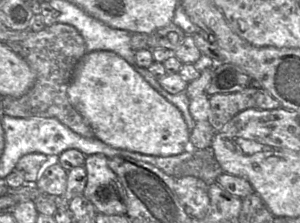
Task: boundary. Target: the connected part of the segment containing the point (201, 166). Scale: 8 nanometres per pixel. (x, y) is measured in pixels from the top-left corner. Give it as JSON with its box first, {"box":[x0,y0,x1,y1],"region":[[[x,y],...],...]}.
{"box":[180,147,224,185],"region":[[[210,147],[204,150],[192,149],[192,153],[188,160],[180,164],[181,178],[192,176],[203,180],[207,185],[216,183],[224,171]]]}

